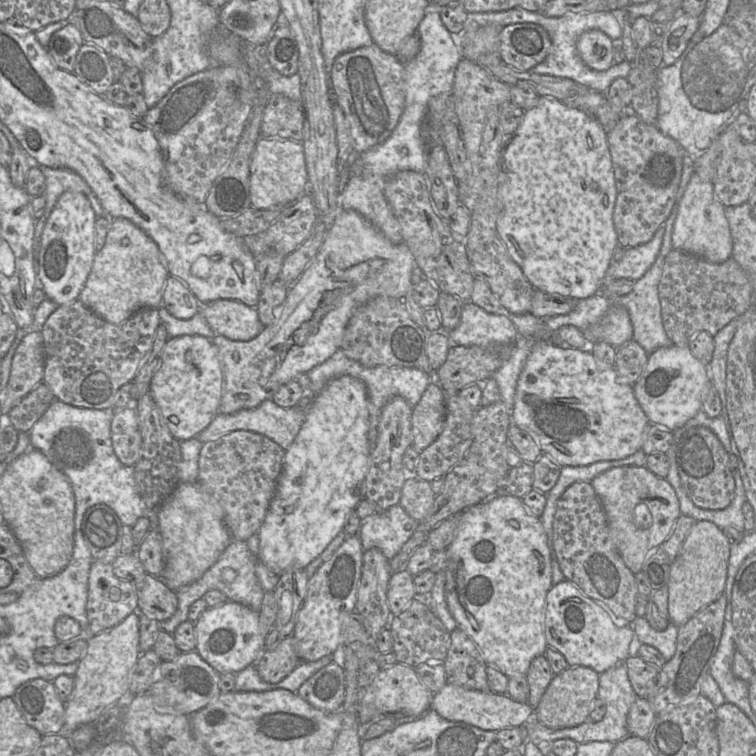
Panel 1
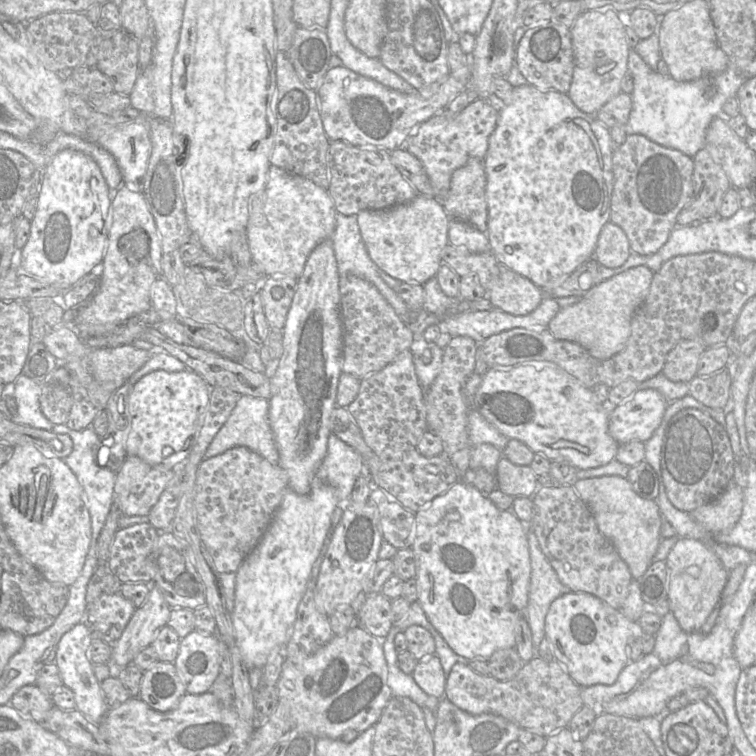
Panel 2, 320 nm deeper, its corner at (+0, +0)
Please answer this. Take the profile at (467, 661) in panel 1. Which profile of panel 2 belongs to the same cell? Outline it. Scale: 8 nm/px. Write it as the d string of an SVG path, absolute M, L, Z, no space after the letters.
M534 656L514 678L499 681L490 675L479 675L467 663L459 661L446 679L445 698L470 715L493 714L543 737L568 727L573 715L583 706L581 687L555 659L545 661Z

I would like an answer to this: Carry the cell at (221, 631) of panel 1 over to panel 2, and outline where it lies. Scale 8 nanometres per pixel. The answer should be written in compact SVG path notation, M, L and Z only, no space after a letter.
M193 630L181 639L173 663L187 694L208 692L220 673L219 640L215 634Z

